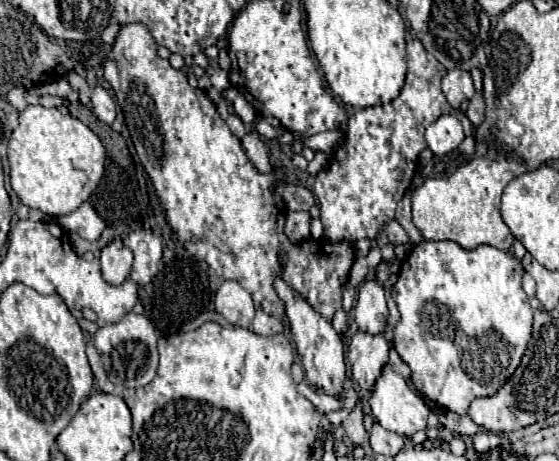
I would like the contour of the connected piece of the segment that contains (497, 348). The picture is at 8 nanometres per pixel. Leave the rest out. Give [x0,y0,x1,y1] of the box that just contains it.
[393,241,533,415]

